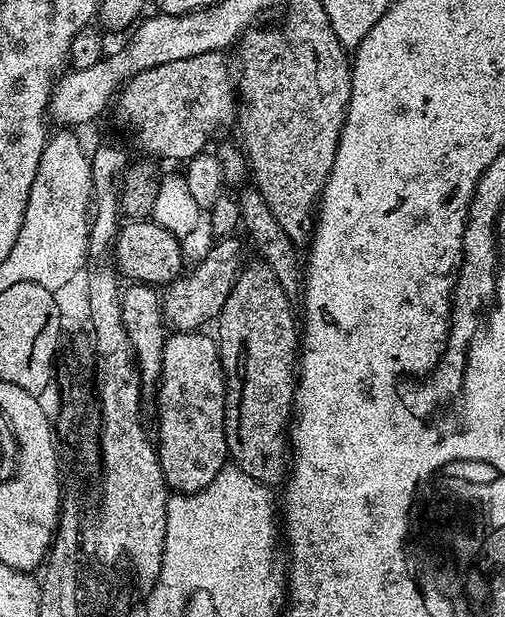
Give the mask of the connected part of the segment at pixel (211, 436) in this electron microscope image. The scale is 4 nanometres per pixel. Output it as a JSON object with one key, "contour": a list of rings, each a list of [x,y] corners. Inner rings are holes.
{"contour":[[[185,331],[166,336],[163,375],[159,379],[159,439],[157,450],[168,488],[179,493],[205,489],[220,469],[228,466],[225,441],[227,379],[219,360],[219,344],[207,333]]]}

